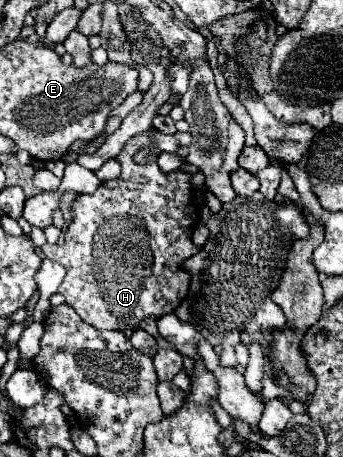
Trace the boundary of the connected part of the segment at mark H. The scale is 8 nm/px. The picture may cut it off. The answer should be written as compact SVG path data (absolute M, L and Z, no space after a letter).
M147 132L133 136L133 140L129 140L117 156L121 162L121 176L103 182L91 196L81 194L75 198L73 222L67 226L65 244L41 246L49 260L55 260L67 268L67 276L59 286L59 294L65 296L65 304L73 306L73 310L97 330L119 330L131 334L141 328L143 320L171 314L189 290L191 276L181 268L181 264L199 250L191 242L191 226L199 220L193 204L193 188L189 184L189 174L181 170L163 174L155 164L157 154L153 154L147 164L135 164L135 152L149 144L151 140Z

